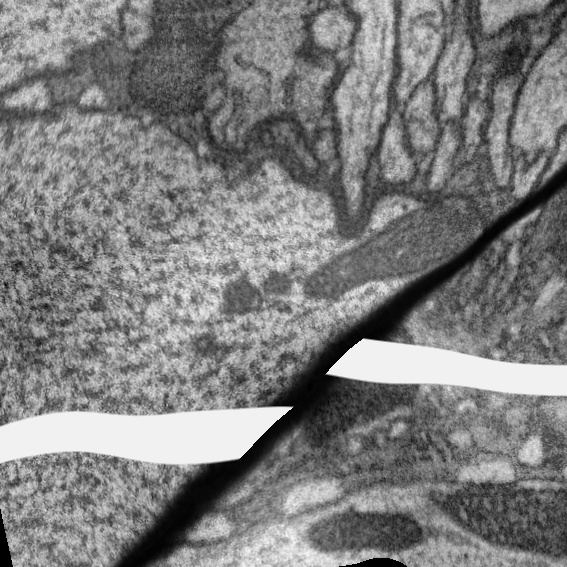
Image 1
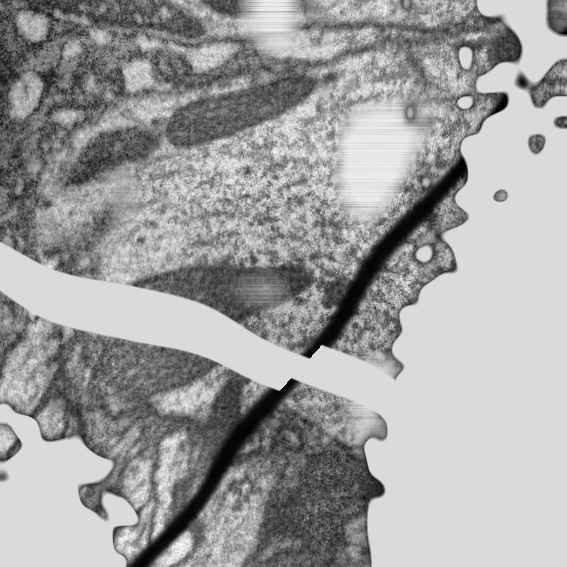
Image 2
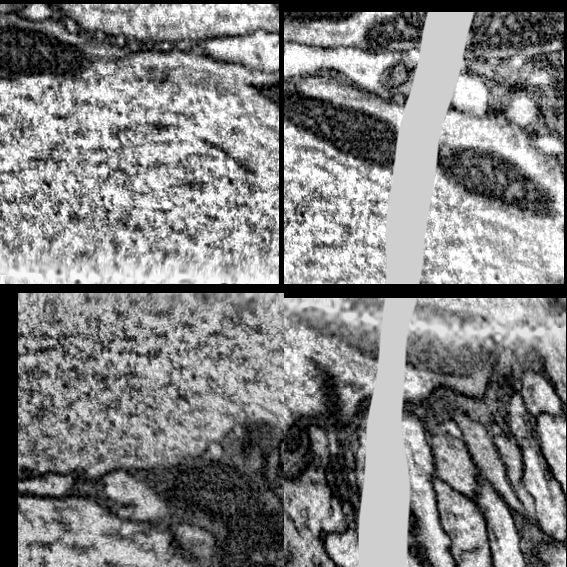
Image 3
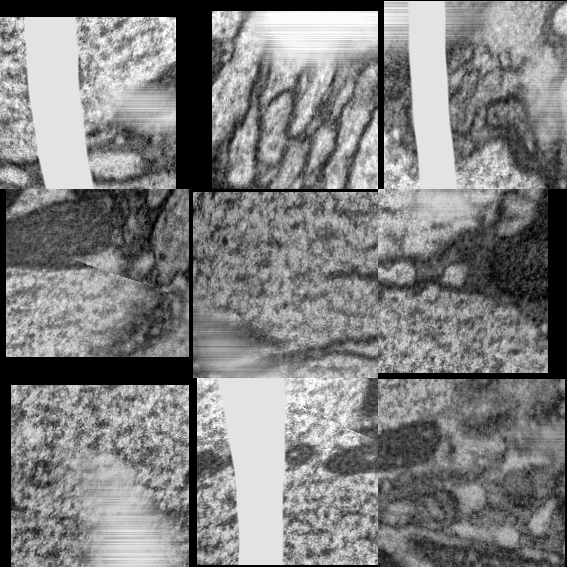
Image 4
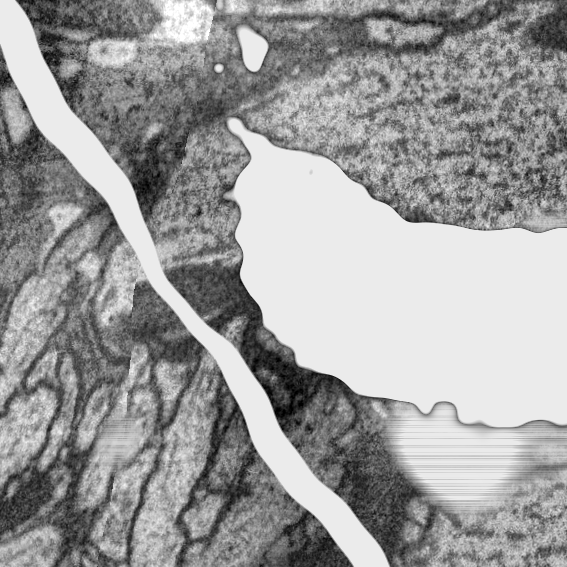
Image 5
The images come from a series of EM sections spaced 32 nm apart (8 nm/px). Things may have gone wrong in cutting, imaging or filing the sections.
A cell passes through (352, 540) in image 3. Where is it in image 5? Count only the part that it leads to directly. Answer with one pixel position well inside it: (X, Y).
(200, 517)

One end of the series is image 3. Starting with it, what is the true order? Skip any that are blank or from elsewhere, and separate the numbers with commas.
3, 2, 4, 1, 5

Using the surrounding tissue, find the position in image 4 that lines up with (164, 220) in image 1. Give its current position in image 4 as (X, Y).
(174, 403)

